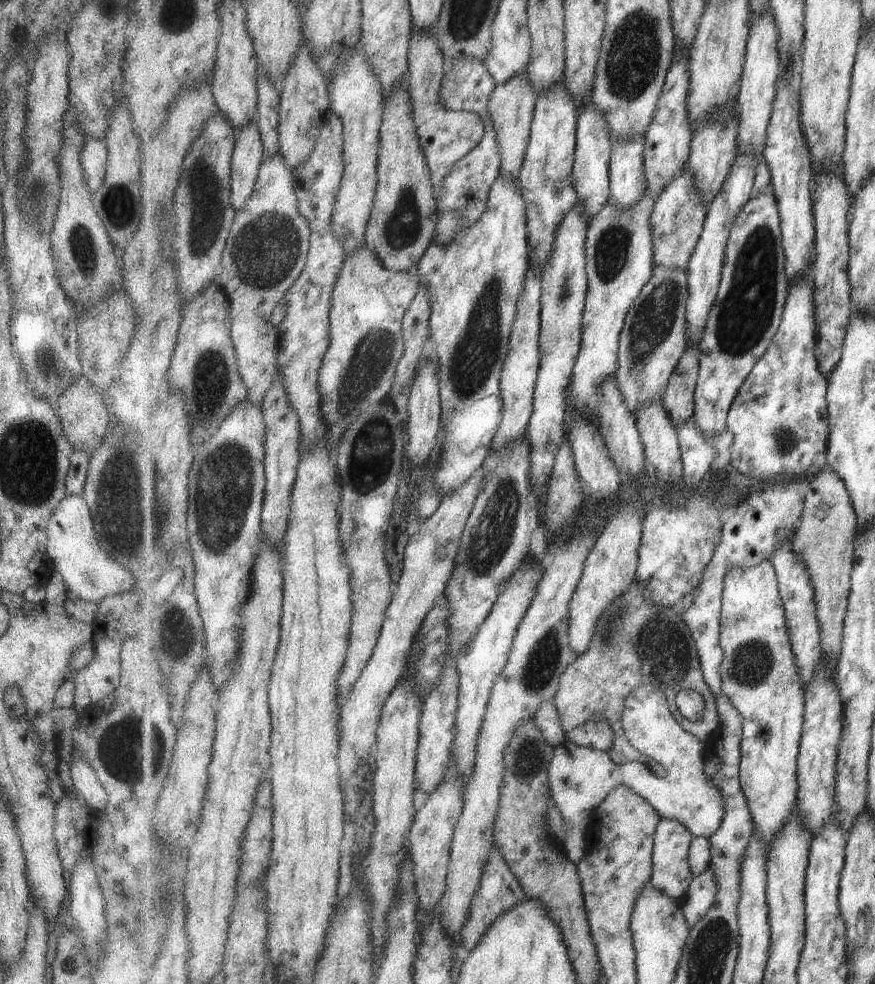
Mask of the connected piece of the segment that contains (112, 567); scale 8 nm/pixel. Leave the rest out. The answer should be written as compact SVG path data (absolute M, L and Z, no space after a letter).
M65 495L63 500L57 504L53 514L48 518L46 522L46 553L52 562L54 571L58 572L59 576L61 576L65 591L69 590L71 594L75 594L77 599L83 601L97 603L113 595L133 591L140 584L134 572L116 563L108 555L108 552L100 547L100 542L94 533L91 513L89 512L87 503L80 495Z

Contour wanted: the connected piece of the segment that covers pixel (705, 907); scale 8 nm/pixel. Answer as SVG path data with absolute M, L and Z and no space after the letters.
M711 867L707 868L703 874L694 876L684 904L684 915L691 928L701 922L701 918L705 918L705 914L716 904L717 890L719 886Z

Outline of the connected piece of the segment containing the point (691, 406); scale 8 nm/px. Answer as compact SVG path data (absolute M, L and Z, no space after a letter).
M699 343L688 346L664 395L665 409L678 430L695 415L695 394L700 374Z

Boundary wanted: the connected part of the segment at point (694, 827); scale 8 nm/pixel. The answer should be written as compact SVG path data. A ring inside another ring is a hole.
M653 684L639 686L625 702L624 729L633 746L667 769L667 774L664 777L657 776L651 769L636 761L617 765L607 752L588 746L579 746L574 742L566 741L554 748L554 758L549 770L550 790L553 800L555 800L555 806L561 813L563 824L565 824L565 841L562 843L564 850L577 865L587 851L586 835L592 816L604 803L605 798L621 784L627 784L629 788L652 803L662 818L683 822L695 837L710 839L723 826L723 818L727 814L727 800L723 798L719 784L715 784L713 780L707 778L709 776L707 774L707 759L713 758L708 755L707 743L709 741L698 740L693 734L687 733L680 726L669 710L665 694Z

